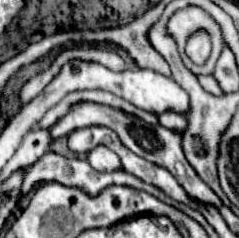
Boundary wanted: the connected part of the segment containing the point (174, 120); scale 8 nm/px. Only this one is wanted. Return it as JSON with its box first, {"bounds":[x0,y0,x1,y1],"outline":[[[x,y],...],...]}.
{"bounds":[159,111,187,133],"outline":[[[167,111],[167,113],[159,115],[159,123],[169,127],[169,129],[175,129],[177,133],[183,133],[183,129],[187,129],[187,119],[179,113],[173,113],[173,111]]]}

